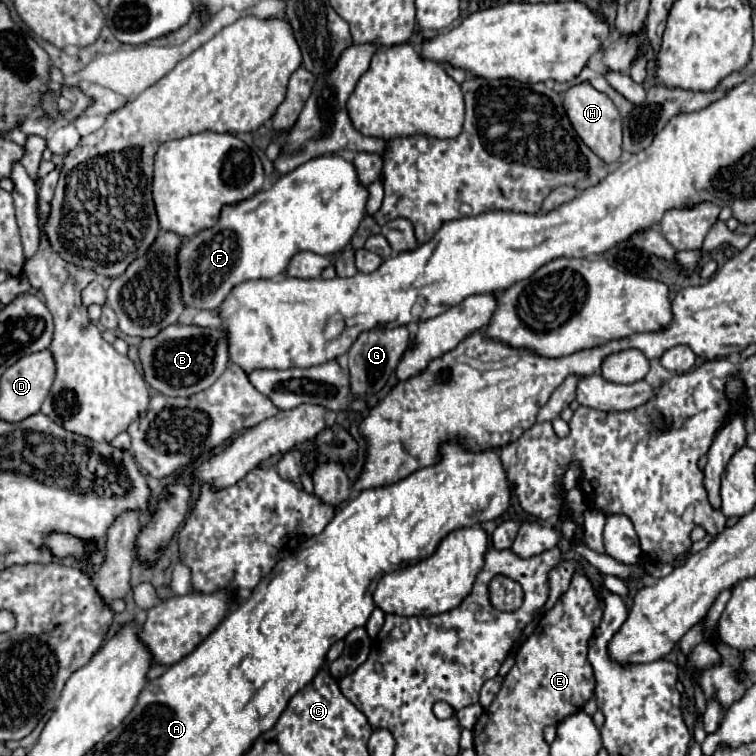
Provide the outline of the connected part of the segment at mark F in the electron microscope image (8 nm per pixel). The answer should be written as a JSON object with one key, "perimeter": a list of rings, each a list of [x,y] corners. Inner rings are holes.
{"perimeter":[[[321,155],[295,171],[279,177],[269,189],[255,193],[251,199],[223,209],[219,223],[211,229],[201,231],[193,239],[187,239],[179,251],[179,279],[183,289],[183,301],[191,309],[215,311],[227,297],[227,293],[243,281],[251,279],[273,279],[285,273],[287,263],[299,251],[313,251],[319,255],[331,255],[341,251],[357,231],[361,219],[365,217],[369,191],[359,181],[355,165],[345,161],[341,155]]]}

